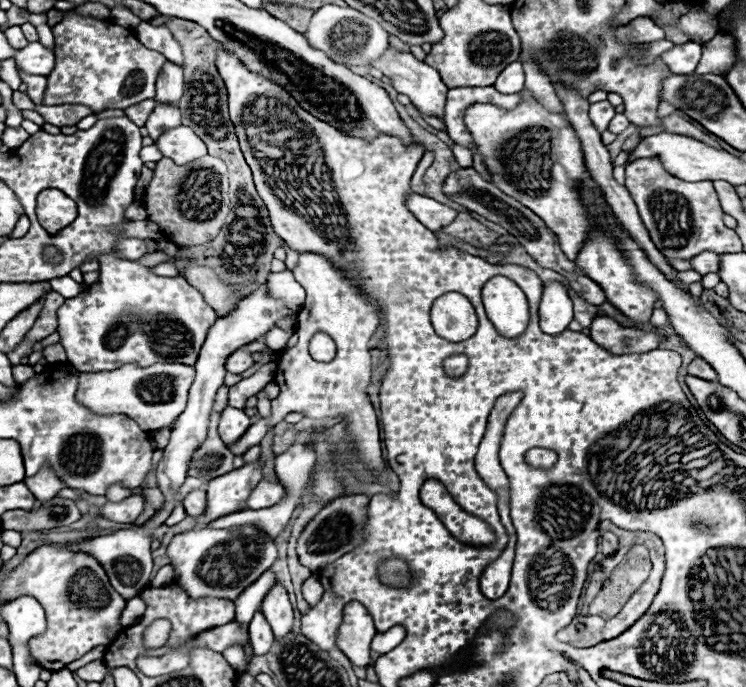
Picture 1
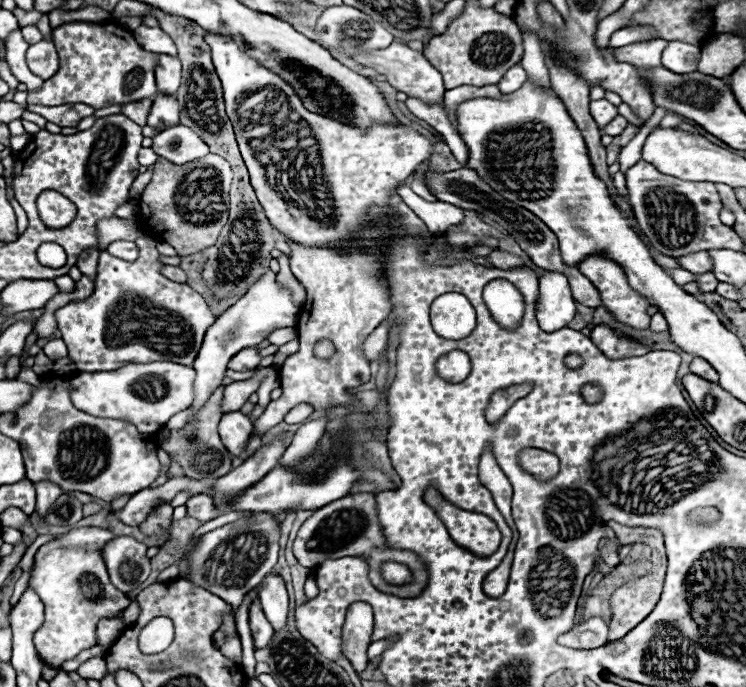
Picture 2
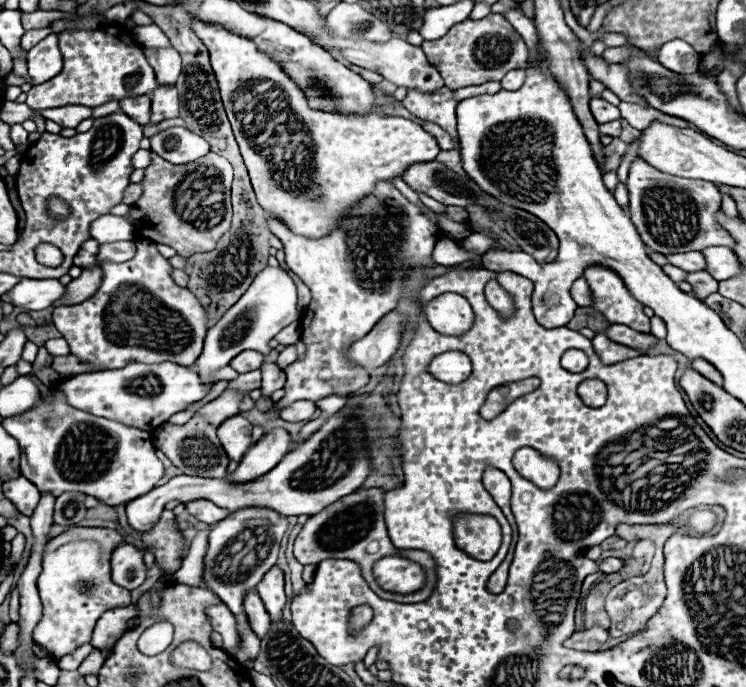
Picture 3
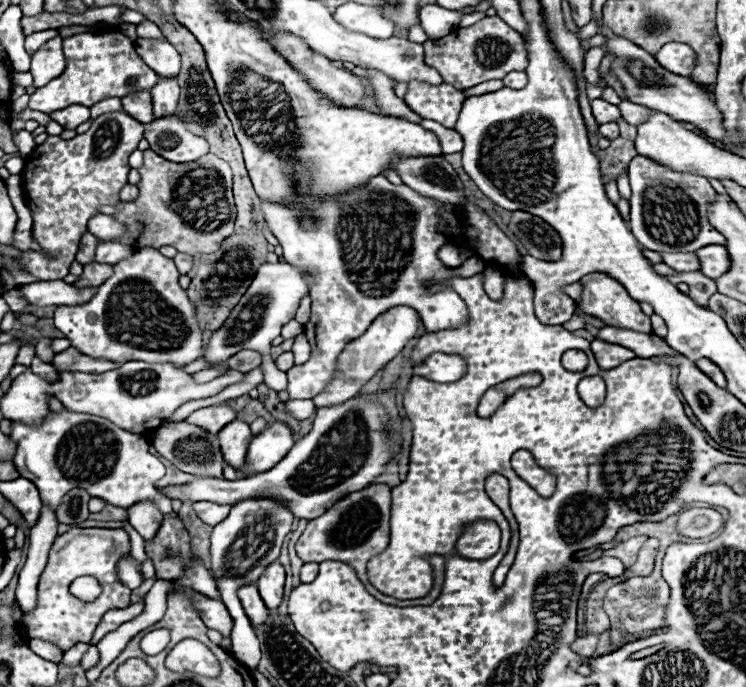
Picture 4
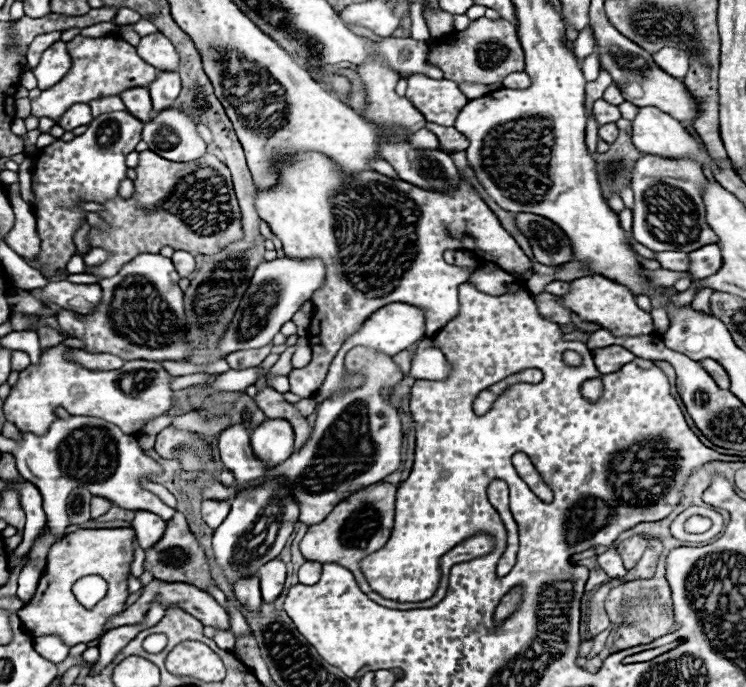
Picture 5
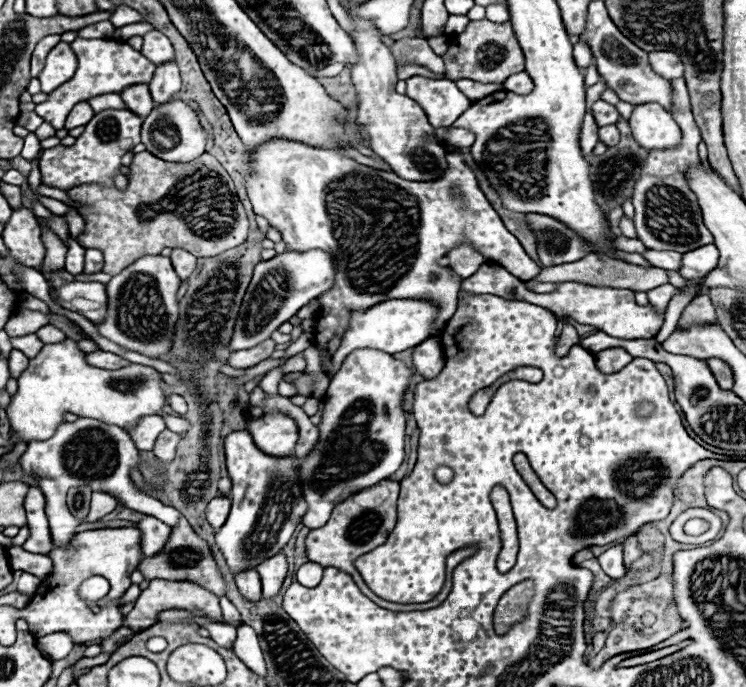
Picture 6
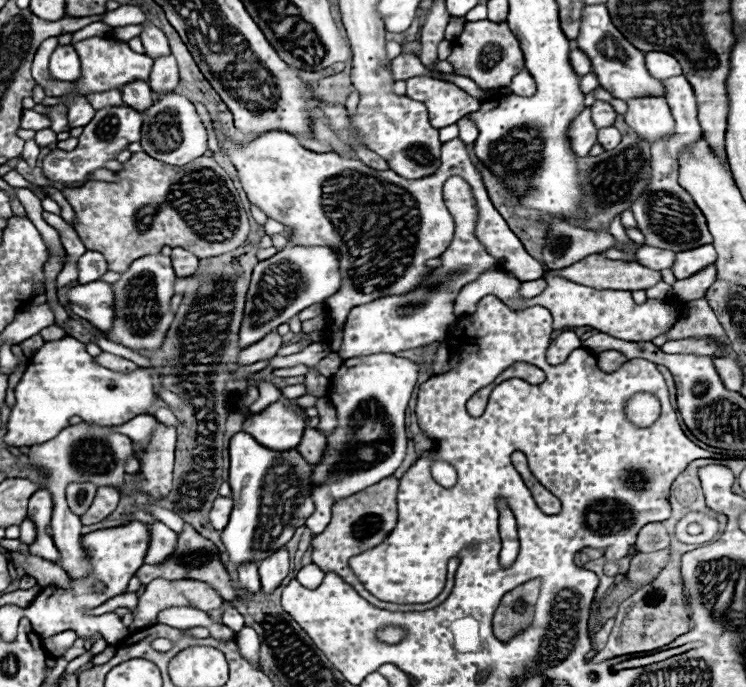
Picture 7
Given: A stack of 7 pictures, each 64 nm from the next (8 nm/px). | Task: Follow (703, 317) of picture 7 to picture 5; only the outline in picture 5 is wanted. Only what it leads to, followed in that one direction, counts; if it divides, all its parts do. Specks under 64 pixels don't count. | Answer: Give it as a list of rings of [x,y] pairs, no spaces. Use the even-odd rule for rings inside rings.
[[[700,288],[694,294],[694,300],[691,303],[692,308],[702,310],[702,312],[710,312],[710,294],[712,294],[712,288]]]

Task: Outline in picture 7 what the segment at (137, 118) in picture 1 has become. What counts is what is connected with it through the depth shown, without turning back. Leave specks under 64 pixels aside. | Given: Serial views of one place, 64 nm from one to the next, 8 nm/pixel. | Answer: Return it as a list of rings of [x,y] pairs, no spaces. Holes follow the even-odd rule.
[[[134,80],[132,84],[126,84],[120,92],[122,92],[124,104],[138,112],[144,112],[146,108],[150,108],[154,104],[152,90],[150,90],[148,82],[144,82],[144,80]]]

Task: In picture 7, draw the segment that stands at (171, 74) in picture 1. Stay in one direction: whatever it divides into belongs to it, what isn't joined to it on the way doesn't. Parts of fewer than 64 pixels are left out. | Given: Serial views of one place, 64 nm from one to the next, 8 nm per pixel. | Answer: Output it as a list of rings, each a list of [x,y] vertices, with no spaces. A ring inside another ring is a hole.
[[[144,22],[144,32],[140,34],[142,42],[144,42],[144,48],[146,48],[146,54],[150,58],[160,58],[160,56],[168,56],[170,54],[170,44],[168,44],[168,38],[164,36],[164,32],[160,32],[154,24],[146,24]]]

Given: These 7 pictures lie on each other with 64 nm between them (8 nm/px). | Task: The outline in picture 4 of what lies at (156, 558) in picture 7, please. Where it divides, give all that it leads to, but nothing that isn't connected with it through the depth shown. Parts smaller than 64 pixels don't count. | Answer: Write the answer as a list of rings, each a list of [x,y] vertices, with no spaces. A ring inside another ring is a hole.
[[[146,500],[146,502],[138,502],[138,504],[130,506],[128,518],[130,518],[130,524],[140,532],[140,536],[150,540],[156,534],[156,528],[160,528],[160,520],[164,516],[156,504]]]

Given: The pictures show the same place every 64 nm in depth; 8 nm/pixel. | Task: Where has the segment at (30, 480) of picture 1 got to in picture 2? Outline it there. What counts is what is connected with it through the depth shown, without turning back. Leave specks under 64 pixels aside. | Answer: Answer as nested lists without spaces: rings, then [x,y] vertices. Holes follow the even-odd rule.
[[[40,480],[34,482],[34,490],[36,490],[36,516],[44,516],[44,512],[48,512],[52,500],[56,500],[62,494],[62,488],[50,480]]]

